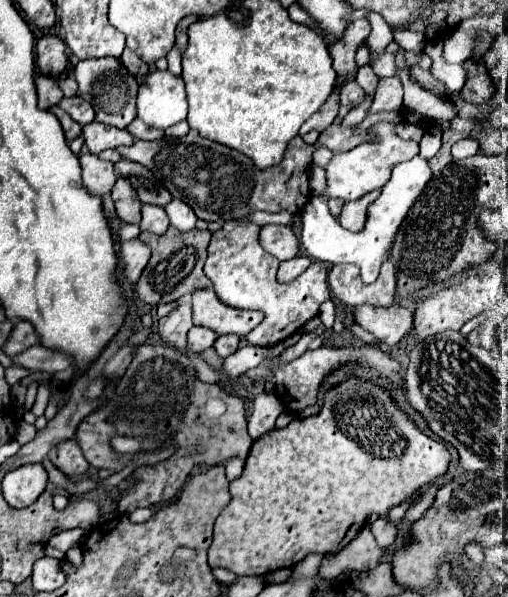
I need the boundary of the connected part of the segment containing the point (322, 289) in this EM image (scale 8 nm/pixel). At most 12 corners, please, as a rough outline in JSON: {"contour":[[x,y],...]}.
{"contour":[[259,225],[213,233],[205,275],[229,307],[259,309],[245,343],[277,345],[331,299],[313,261],[281,285]]}

